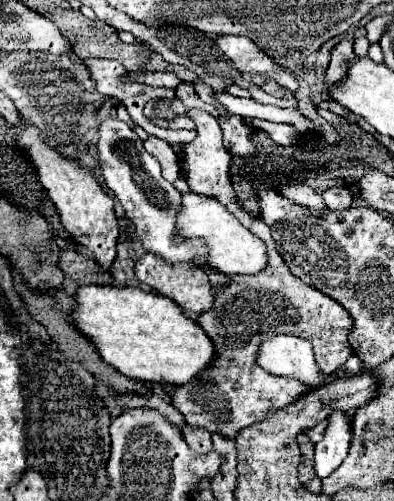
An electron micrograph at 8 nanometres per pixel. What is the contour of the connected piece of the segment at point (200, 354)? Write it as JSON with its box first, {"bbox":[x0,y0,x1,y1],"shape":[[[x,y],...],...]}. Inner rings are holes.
{"bbox":[73,284,215,386],"shape":[[[89,284],[77,290],[75,300],[73,322],[77,328],[95,342],[107,364],[133,380],[183,386],[213,366],[215,344],[205,336],[205,330],[193,318],[185,316],[183,308],[167,296],[139,288]]]}

